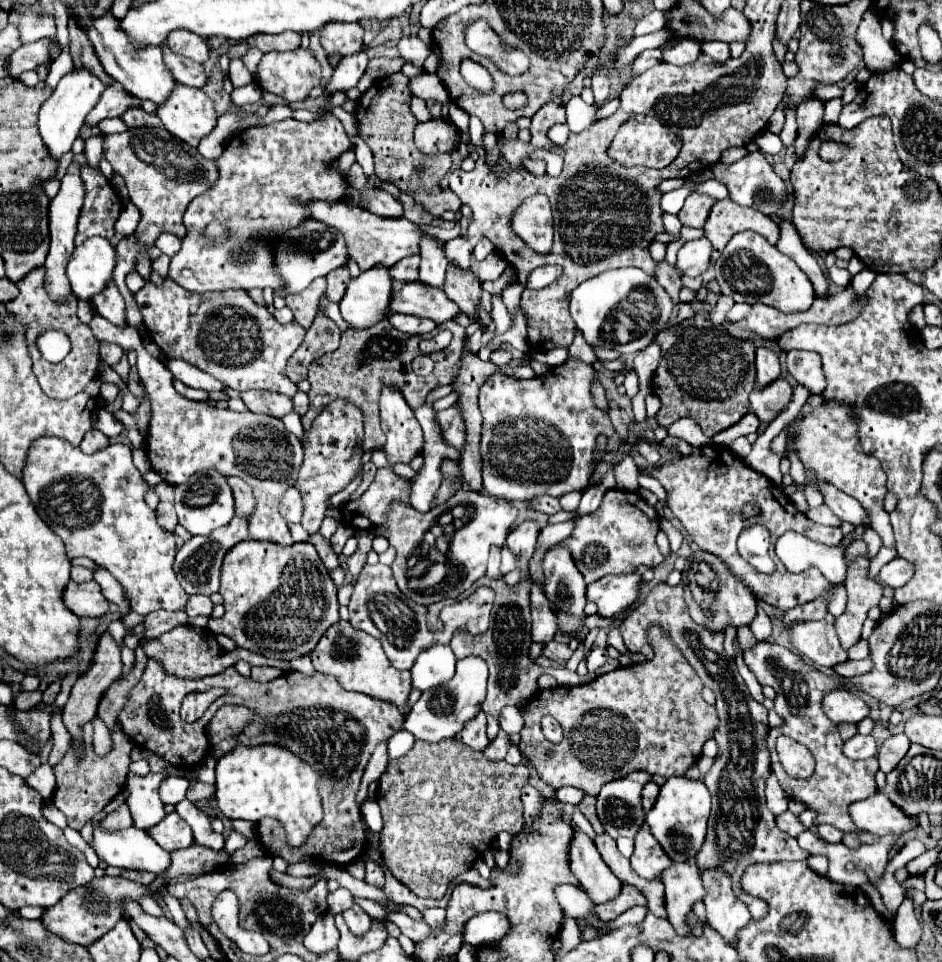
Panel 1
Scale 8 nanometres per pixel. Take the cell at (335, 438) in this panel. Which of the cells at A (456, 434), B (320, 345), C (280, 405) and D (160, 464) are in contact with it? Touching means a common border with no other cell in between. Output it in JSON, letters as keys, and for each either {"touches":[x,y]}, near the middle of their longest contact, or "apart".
{"A":"apart","B":"apart","C":"apart","D":{"touches":[301,462]}}

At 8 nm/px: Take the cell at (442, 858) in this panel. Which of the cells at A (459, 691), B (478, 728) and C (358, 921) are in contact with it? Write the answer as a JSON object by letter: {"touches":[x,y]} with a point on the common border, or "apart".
{"A":{"touches":[434,742]},"B":{"touches":[468,745]},"C":"apart"}

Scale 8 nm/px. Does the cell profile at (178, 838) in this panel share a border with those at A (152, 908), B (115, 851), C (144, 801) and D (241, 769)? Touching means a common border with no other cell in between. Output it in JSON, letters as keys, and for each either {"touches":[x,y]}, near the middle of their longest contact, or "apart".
{"A":"apart","B":{"touches":[158,843]},"C":{"touches":[158,823]},"D":"apart"}

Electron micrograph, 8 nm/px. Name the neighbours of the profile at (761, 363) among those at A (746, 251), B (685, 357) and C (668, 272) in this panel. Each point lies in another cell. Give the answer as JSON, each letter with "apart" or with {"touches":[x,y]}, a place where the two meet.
{"A":"apart","B":{"touches":[755,369]},"C":"apart"}

